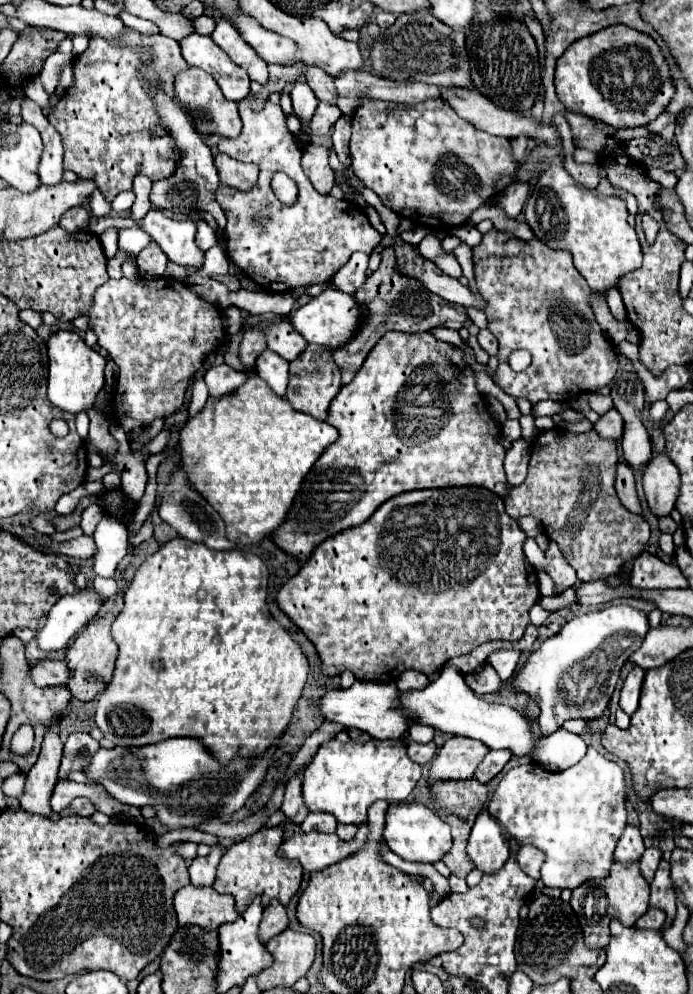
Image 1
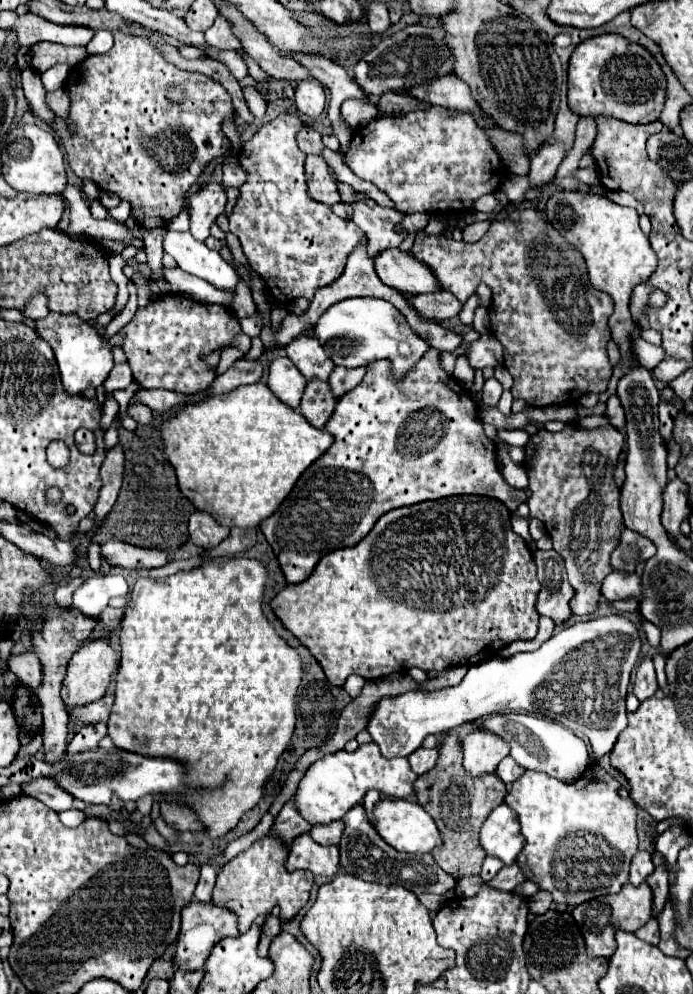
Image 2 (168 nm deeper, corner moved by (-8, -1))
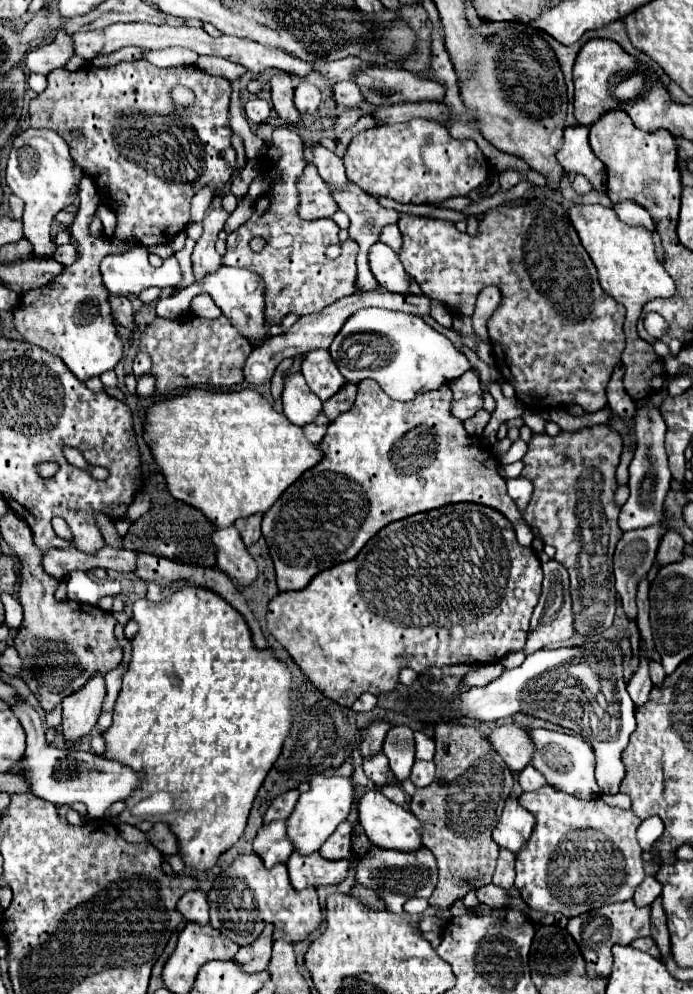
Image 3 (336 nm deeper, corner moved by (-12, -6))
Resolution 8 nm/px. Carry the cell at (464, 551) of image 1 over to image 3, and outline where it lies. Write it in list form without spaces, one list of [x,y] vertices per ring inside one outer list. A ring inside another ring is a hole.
[[[448,504],[444,508],[436,508],[430,512],[420,512],[410,518],[396,520],[382,528],[374,538],[368,540],[368,544],[358,552],[354,560],[348,560],[344,564],[338,564],[334,568],[322,570],[312,578],[312,582],[298,592],[280,592],[276,594],[268,604],[266,624],[268,632],[288,650],[292,660],[298,664],[298,668],[304,672],[304,676],[328,698],[338,702],[340,706],[350,708],[360,694],[386,694],[396,688],[398,674],[402,668],[412,668],[416,672],[426,672],[428,668],[436,666],[452,666],[458,662],[480,662],[490,664],[502,660],[506,654],[522,650],[528,636],[530,616],[532,610],[542,594],[542,566],[532,548],[524,548],[518,544],[514,526],[508,518],[504,518],[500,512],[482,506],[482,504]]]

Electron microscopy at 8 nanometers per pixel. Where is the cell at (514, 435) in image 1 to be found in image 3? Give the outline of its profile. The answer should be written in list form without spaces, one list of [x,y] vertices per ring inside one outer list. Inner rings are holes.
[[[516,440],[512,446],[510,446],[510,450],[506,452],[506,454],[502,454],[502,456],[498,456],[498,462],[504,466],[504,464],[512,464],[512,462],[518,462],[518,460],[522,460],[522,456],[526,454],[526,442],[522,442],[522,440]]]

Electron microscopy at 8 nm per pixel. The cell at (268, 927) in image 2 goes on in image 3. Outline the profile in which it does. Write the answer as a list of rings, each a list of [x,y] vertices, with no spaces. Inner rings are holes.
[[[266,926],[252,946],[244,946],[238,950],[234,960],[246,974],[256,974],[266,970],[270,962],[270,952],[272,952],[272,926]]]

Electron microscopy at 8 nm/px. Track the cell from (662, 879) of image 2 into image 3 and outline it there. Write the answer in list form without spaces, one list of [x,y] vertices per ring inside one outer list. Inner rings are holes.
[[[656,898],[656,902],[652,904],[652,940],[656,942],[662,960],[666,960],[670,956],[670,934],[668,934],[668,926],[666,926],[666,914],[662,908],[660,898]]]

